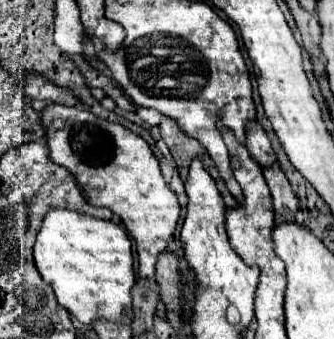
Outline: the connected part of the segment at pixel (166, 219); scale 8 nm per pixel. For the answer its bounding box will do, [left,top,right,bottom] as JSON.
[39,102,181,290]

